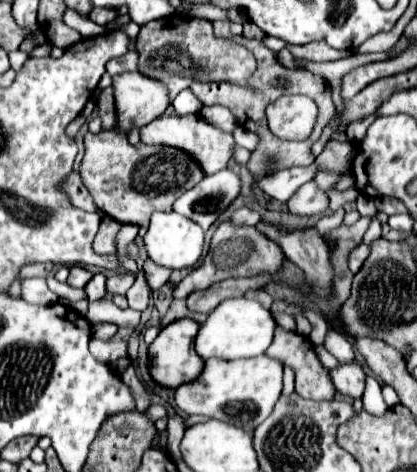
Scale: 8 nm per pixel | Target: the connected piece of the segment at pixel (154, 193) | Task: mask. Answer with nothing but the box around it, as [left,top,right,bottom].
[80,130,202,226]

